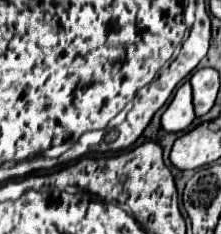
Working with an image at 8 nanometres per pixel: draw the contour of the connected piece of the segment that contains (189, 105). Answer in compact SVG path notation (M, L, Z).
M183 82L175 92L171 104L161 116L161 126L165 132L183 132L195 120L193 102L191 102L191 84Z

